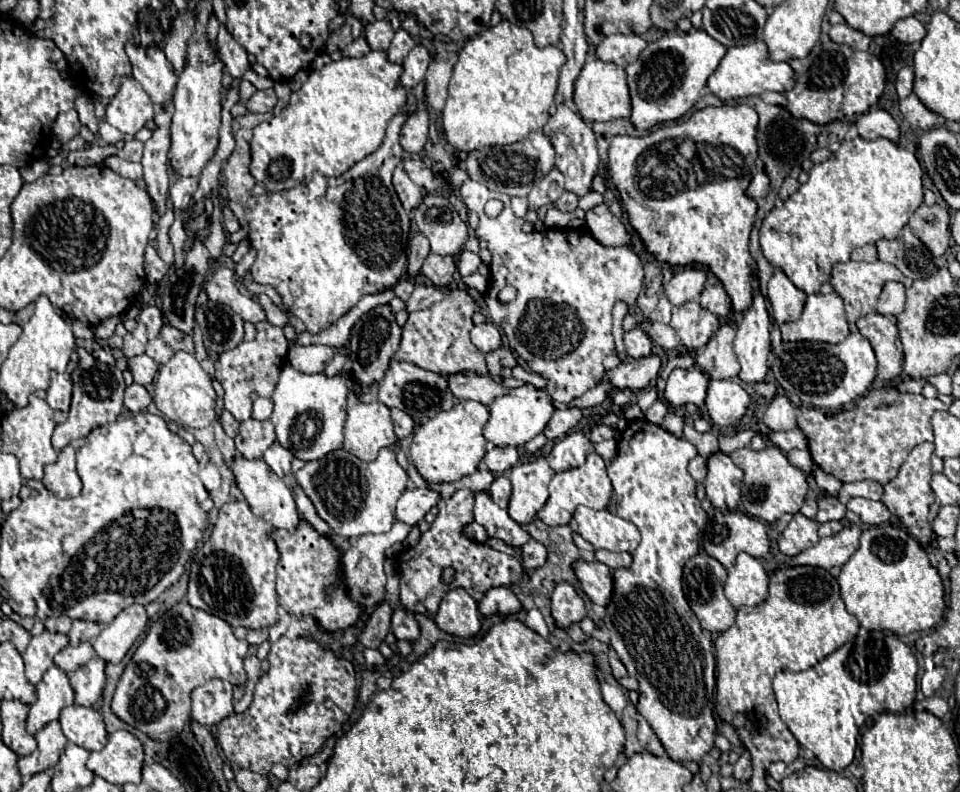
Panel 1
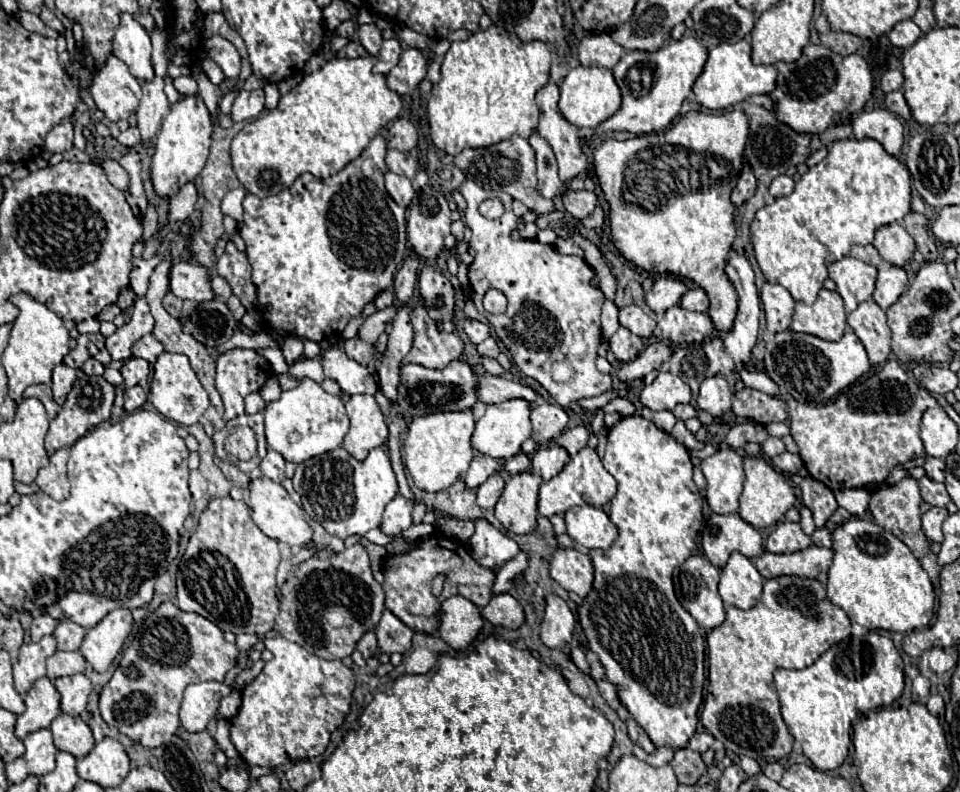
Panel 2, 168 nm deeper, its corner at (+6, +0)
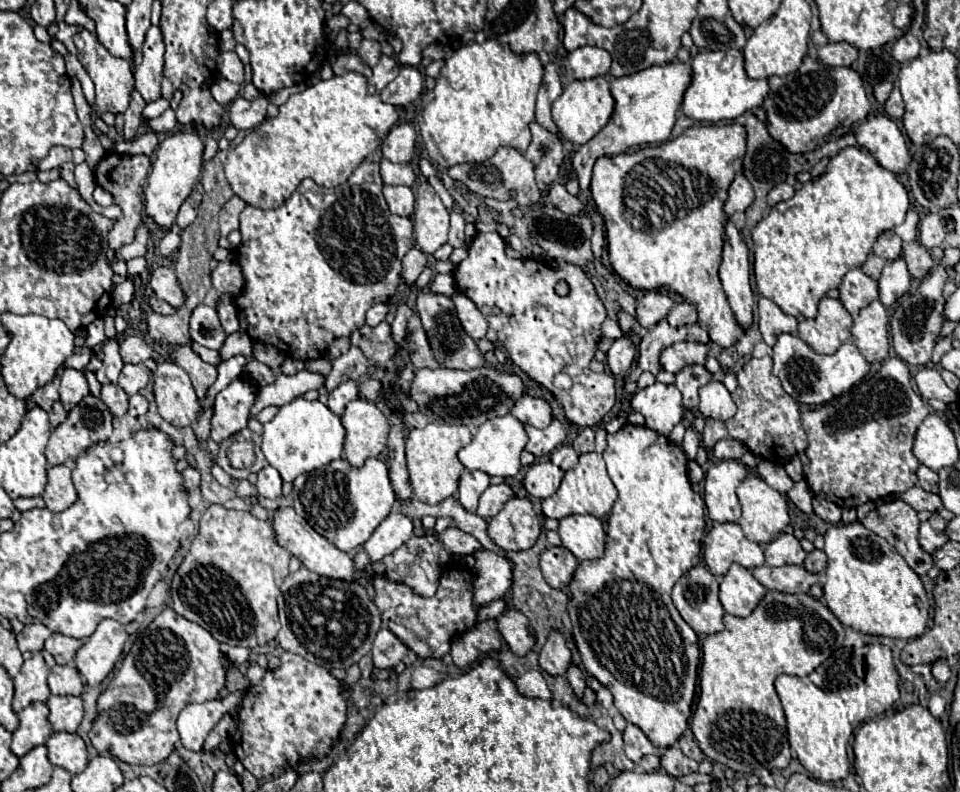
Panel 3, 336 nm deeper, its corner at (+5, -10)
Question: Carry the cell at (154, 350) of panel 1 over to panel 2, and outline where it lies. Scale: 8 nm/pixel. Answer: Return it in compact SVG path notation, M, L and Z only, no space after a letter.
M145 335L133 345L133 355L149 361L149 365L153 365L157 361L157 355L161 351L163 351L163 345L153 335Z

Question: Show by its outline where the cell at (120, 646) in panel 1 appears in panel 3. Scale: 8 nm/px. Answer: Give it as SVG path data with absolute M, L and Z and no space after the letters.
M104 619L76 653L76 669L88 685L100 685L122 655L128 633L122 623Z

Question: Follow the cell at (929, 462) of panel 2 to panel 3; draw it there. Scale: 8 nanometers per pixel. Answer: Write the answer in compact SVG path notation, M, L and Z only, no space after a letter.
M920 465L918 471L916 471L916 475L918 475L918 485L920 485L924 491L938 493L938 473L936 473L936 471Z

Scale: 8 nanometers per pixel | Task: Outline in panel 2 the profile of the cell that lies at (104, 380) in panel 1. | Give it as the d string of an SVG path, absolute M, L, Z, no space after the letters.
M79 371L77 381L75 381L71 393L67 395L67 401L65 401L63 409L51 421L49 433L45 437L47 453L71 447L79 437L83 437L87 433L87 429L91 429L91 427L95 427L103 421L109 421L111 407L113 407L113 397L115 397L115 387L111 383L107 383L103 377L87 377Z

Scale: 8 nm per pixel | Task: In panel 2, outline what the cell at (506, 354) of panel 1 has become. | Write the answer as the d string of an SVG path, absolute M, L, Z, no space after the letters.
M487 337L485 341L481 341L481 345L477 345L479 355L489 355L489 357L497 357L499 355L499 345L493 337Z

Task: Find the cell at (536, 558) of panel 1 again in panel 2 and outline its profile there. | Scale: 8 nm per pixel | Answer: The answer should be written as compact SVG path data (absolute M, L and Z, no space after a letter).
M521 551L515 559L507 561L507 563L497 571L497 579L495 579L495 583L493 583L493 595L497 595L497 593L507 593L507 591L511 589L511 585L513 585L513 579L515 579L517 575L521 575L521 573L525 571L525 567L527 567L527 555Z

